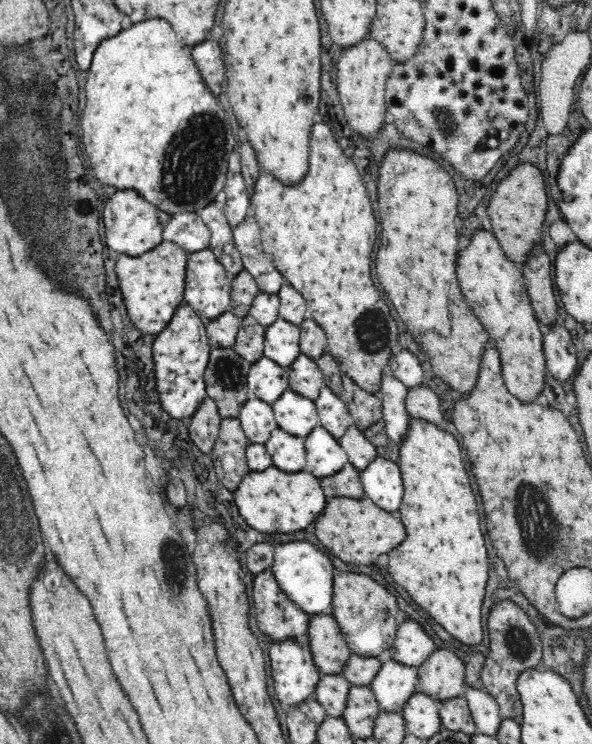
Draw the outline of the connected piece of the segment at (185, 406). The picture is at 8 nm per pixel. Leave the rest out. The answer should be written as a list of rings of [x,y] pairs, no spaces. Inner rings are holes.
[[[188,304],[176,308],[172,320],[155,336],[153,361],[156,367],[156,385],[164,411],[175,419],[191,417],[199,410],[207,397],[204,374],[209,366],[211,347],[207,337],[207,325]]]

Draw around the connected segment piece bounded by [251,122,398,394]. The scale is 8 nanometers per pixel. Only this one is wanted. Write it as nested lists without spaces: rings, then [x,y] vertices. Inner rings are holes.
[[[316,123],[310,135],[309,168],[298,184],[285,184],[269,172],[260,172],[251,205],[260,227],[263,250],[272,255],[276,268],[306,300],[308,314],[326,333],[327,352],[336,360],[339,370],[362,390],[378,393],[384,366],[389,364],[392,348],[398,342],[396,322],[386,302],[376,294],[376,286],[370,274],[370,252],[376,242],[376,216],[368,200],[368,192],[360,178],[358,168],[348,160],[332,136],[330,126]]]

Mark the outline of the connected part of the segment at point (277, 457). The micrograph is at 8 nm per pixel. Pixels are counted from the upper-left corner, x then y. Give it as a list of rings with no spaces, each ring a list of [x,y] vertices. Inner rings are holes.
[[[280,427],[274,429],[265,442],[266,450],[272,457],[273,466],[282,472],[305,470],[305,439],[292,436]]]

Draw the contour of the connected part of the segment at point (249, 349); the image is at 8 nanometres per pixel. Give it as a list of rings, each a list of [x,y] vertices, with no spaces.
[[[248,314],[241,319],[233,350],[242,359],[257,362],[263,358],[264,338],[265,327]]]

